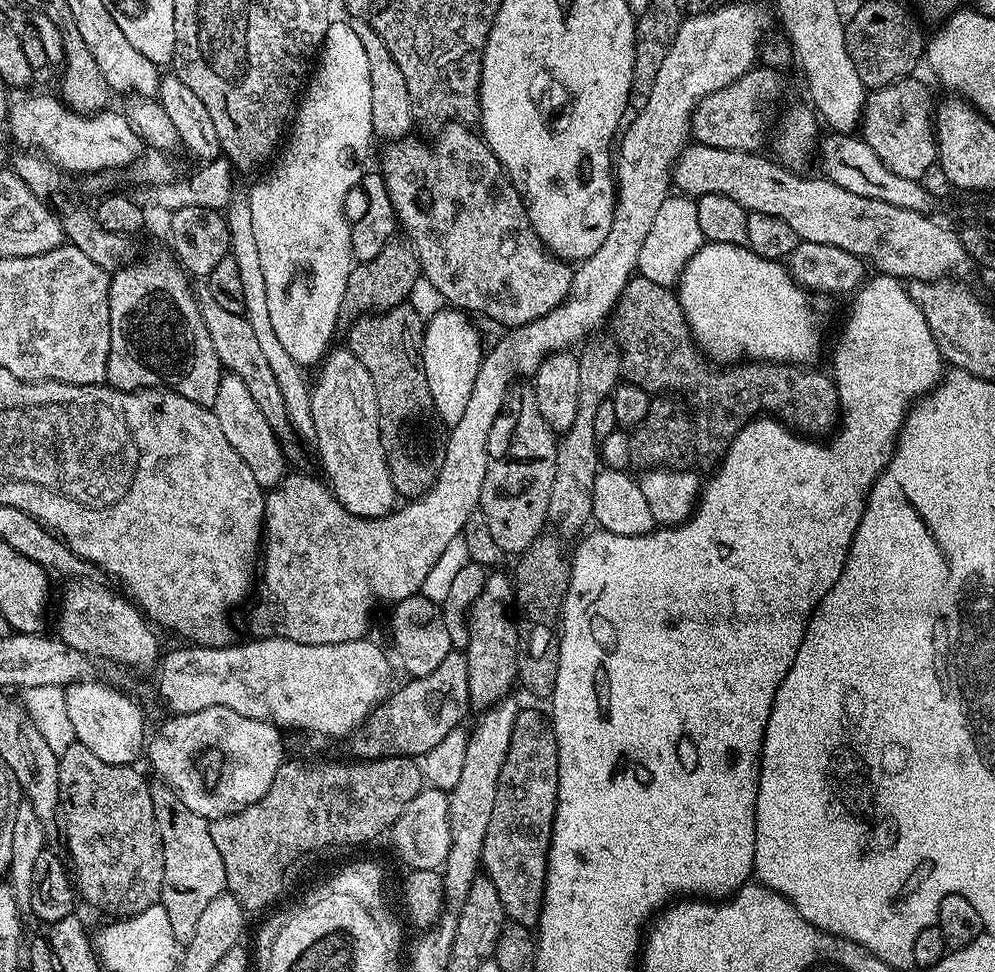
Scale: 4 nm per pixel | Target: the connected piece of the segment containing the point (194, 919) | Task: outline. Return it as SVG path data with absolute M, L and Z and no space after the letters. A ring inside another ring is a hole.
M153 783L151 789L164 859L160 904L166 908L177 943L186 946L194 938L202 910L226 891L226 866L222 866L222 854L218 854L214 838L210 838L210 821L191 812L163 783Z

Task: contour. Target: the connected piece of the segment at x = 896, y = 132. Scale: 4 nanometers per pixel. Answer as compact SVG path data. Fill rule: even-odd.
M905 78L867 93L862 117L862 139L894 174L923 181L937 163L934 99L917 78Z

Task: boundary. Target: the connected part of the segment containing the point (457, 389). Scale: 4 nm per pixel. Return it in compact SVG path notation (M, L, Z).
M451 306L432 316L424 329L424 369L426 382L430 382L430 398L436 407L439 423L444 426L457 424L470 402L470 390L474 390L476 371L480 369L482 348L480 336L472 325L473 317Z

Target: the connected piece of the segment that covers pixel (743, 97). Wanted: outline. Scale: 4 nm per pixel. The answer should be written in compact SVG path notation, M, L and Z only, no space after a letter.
M756 66L730 86L706 94L692 111L689 133L693 141L712 149L757 151L766 126L764 111L780 96L780 76L775 68Z

